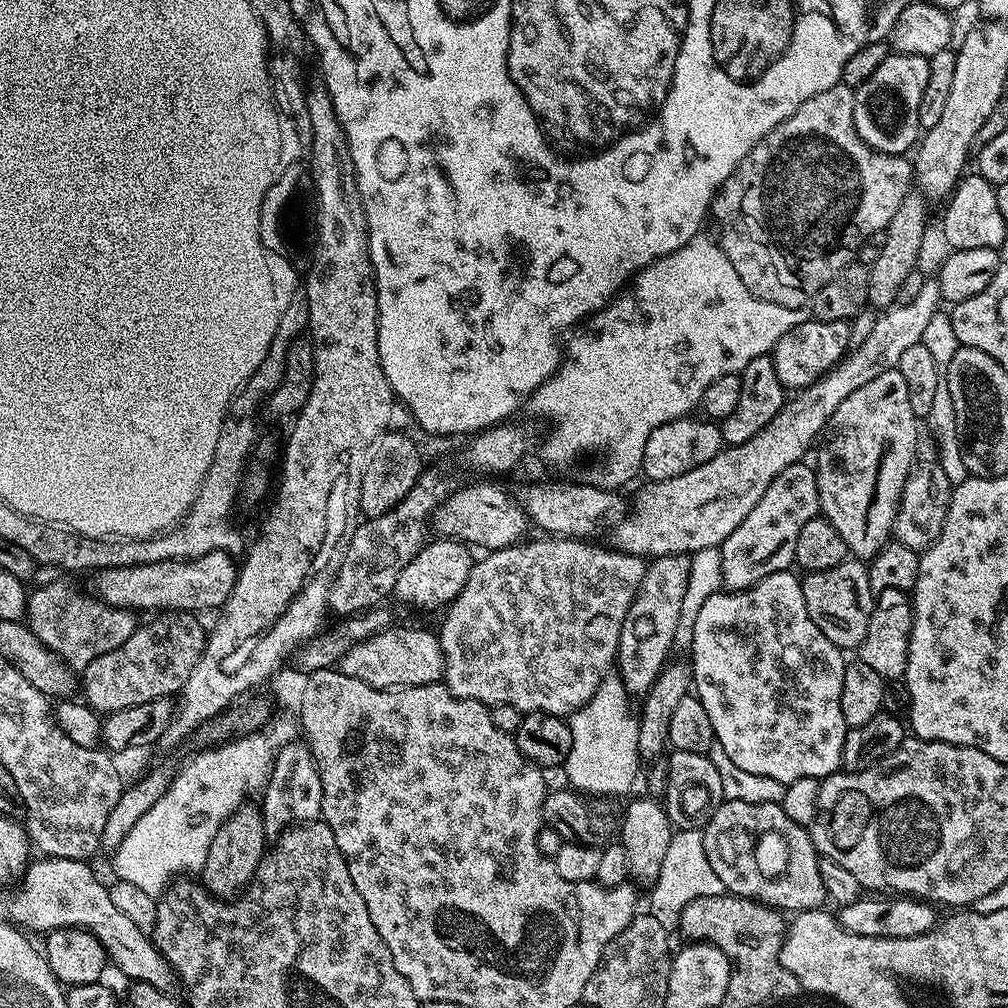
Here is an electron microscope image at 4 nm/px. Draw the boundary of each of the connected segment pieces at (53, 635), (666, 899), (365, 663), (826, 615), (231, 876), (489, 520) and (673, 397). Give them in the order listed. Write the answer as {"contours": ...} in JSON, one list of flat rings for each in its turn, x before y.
{"contours":[[[60,580,44,584,41,588,33,587,28,593,28,629,73,670,83,670,87,664,94,662,94,658,102,658,102,654,118,650,118,646,134,634,138,626,136,619,135,611,112,608,91,594,83,596,74,585,63,584]],[[679,829,673,833,662,860,659,878,651,887,650,915,658,919,662,928,673,931,680,922,681,910,700,897,716,897,725,893,722,880,710,867,706,858,704,835,701,829]],[[389,626,383,632,375,632,355,644,340,659,338,670,375,688,413,688,441,683,444,678,444,655,439,635,424,628,400,628,397,632,394,629]],[[860,558,843,560,838,566,821,572,809,572,803,577,806,610,814,618,814,626,842,650,859,649,870,626,874,593,868,577,868,564]],[[240,807,228,819,210,842,210,850,206,854,206,862,202,869,202,882,209,893,219,896,221,900,229,902,237,899,256,878,256,871,264,861,266,851,266,837,264,834,264,817,259,807]],[[476,484,473,488,460,487,452,495,439,504,430,517,430,528,437,537,445,540,459,540,462,544,484,548,480,550,495,550,510,548,521,539,524,527,529,527,530,521,524,515,524,506,519,499,516,500,498,484]],[[704,234,696,235,690,242,686,242,686,246,658,258,653,264,647,264,641,272,631,277,630,286,625,287,623,291,613,296,607,308,601,308,599,312,588,317,587,320,583,321,582,326,577,327,567,337,559,368,542,386,538,386,538,390,533,392,530,397,530,408,532,404,533,414,536,416,552,416,553,422,556,423,549,430,548,437,544,440,545,458,552,464,568,464,583,448,608,448,608,461,605,464,598,465,593,470,590,480,597,488,620,490,620,487,627,480,634,479,636,472,638,476,641,471,644,451,646,450,646,438,650,438,650,434,654,434,654,430,658,430,658,426,662,426,671,420,687,417,691,413,688,411,699,405,706,386,710,386,710,382,714,382,714,378,722,378,722,374,739,374,754,358,769,355,773,346,778,342,778,338,782,338,782,334,786,334,786,330,794,330,794,326,801,324,804,319,806,319,804,308,778,306,765,300,759,300,757,296,750,294,750,290,746,290,742,278,738,278,738,270,734,270,730,258,726,258,726,254,721,250,715,239,708,237,707,240]]]}

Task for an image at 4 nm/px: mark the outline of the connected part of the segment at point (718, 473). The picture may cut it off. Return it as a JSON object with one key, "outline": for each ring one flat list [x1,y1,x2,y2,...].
{"outline":[[925,279,914,302,897,303,883,309,872,329,865,334,864,341,857,348,855,345,822,379,799,389,793,395,796,397,793,400,791,397,783,410,761,432,754,434,754,438,721,448,710,462,702,462,702,466,694,466,694,470,686,470,686,474,678,474,678,478,645,483,645,488,636,496,636,512,629,511,615,521,611,529,611,547,645,558,719,548,730,534,734,534,738,522,754,510,758,498,766,494,766,486,770,486,786,466,799,464,807,457,804,455,808,447,819,432,821,435,825,431,834,410,838,410,858,386,866,386,866,382,878,378,878,374,893,371,903,352,925,339,939,304,942,304,939,279]]}

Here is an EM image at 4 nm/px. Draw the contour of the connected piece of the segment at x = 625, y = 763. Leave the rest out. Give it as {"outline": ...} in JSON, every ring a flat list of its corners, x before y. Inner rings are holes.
{"outline":[[609,674,604,677,604,681,598,686,594,698,590,698,588,704,584,704,578,711,572,713,570,717,570,727,572,730,572,745,568,760,562,765,563,771,568,771,568,780,573,789,581,793,598,792,628,792,632,788,632,783,637,783,639,773,642,768,640,751,638,750,638,726,639,719,634,715,634,708,631,708,628,691,625,690,619,675]]}

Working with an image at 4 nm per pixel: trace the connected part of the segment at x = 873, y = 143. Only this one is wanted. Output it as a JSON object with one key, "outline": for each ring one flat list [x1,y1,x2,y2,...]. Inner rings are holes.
{"outline":[[892,52,866,82,854,89,854,126,873,152,898,156,921,139,918,106,922,103,922,90,926,90,926,78,930,78,928,57]]}

